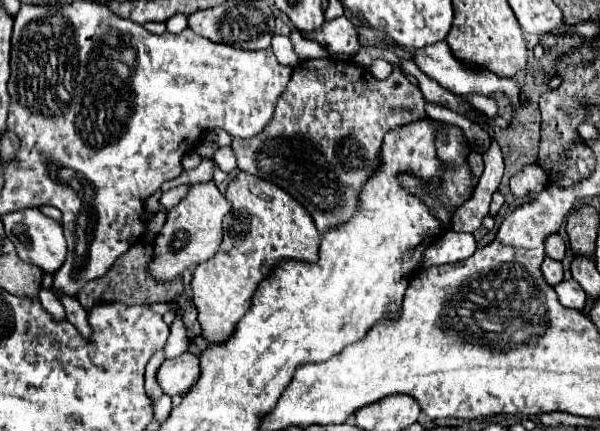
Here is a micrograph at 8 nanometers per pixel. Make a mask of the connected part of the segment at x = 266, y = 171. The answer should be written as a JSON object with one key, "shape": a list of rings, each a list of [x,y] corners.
{"shape":[[[305,60],[293,68],[293,76],[275,104],[273,118],[263,134],[253,138],[233,138],[231,148],[239,170],[257,174],[267,182],[289,192],[315,220],[319,232],[329,230],[347,220],[357,206],[357,192],[377,168],[377,152],[387,130],[425,118],[425,102],[419,86],[411,84],[401,70],[393,70],[387,80],[377,80],[369,70],[361,70],[351,62],[337,60]]]}

